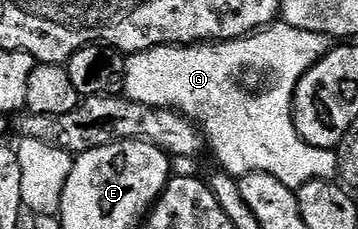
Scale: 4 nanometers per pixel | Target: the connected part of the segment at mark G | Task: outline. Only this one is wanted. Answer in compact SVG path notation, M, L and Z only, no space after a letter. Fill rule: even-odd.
M273 22L250 36L238 40L201 42L183 46L161 46L131 53L126 59L126 82L123 95L151 108L170 108L189 116L200 125L205 137L214 144L219 167L237 178L255 172L270 174L282 186L299 190L306 182L337 179L339 159L328 150L310 146L298 134L292 117L292 103L298 82L330 51L329 37L310 30L298 30L283 22ZM243 80L265 80L264 88L247 88Z

